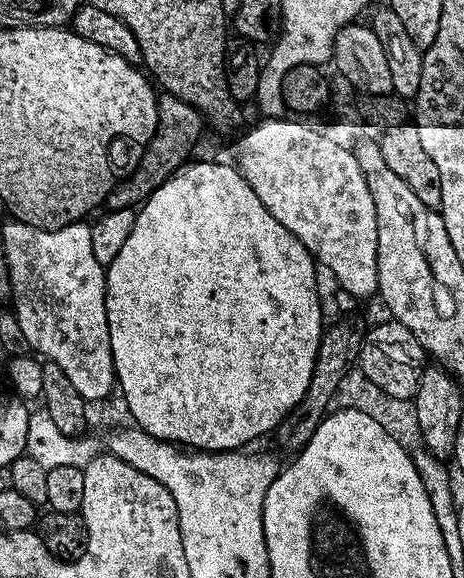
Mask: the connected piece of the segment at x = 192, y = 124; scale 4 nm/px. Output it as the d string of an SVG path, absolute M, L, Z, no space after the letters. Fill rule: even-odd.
M162 96L157 103L155 135L144 146L142 153L145 154L138 159L133 174L126 181L118 180L114 184L107 198L108 208L133 209L144 203L177 168L190 160L189 152L201 137L201 125L203 129L203 118L195 107L183 103L177 97Z

